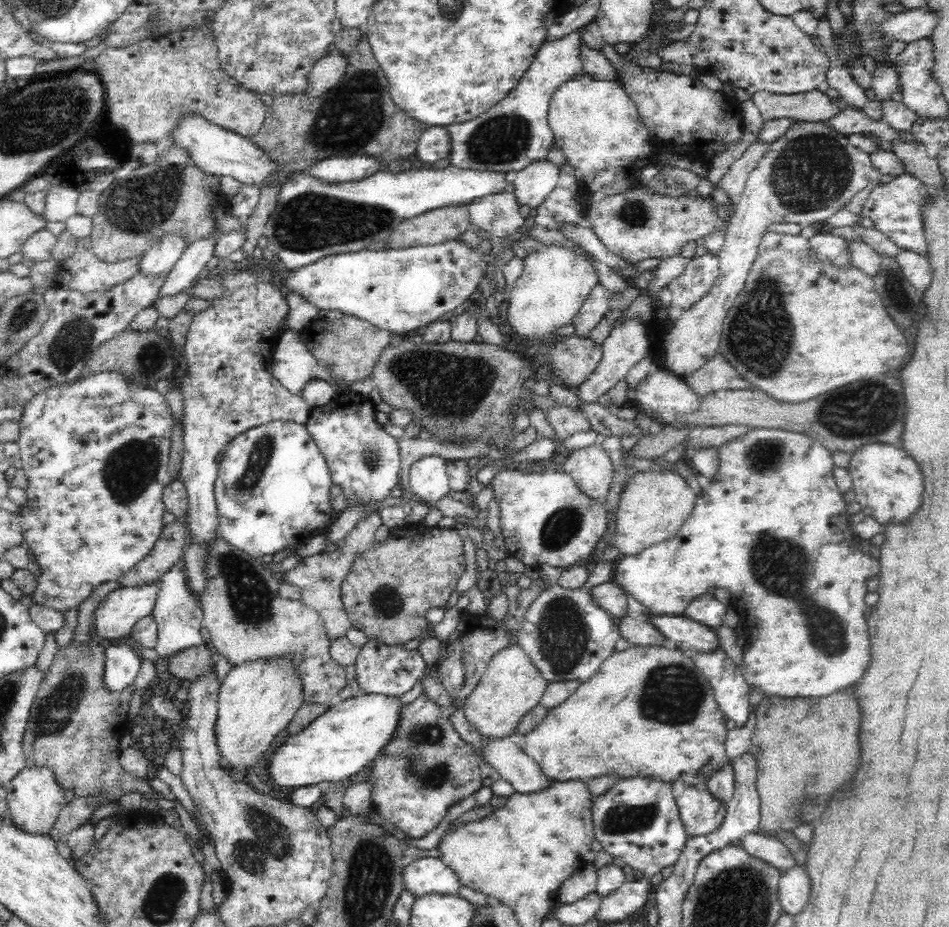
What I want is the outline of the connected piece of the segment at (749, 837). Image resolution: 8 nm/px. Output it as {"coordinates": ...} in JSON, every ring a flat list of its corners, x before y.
{"coordinates":[[748,832,738,840,740,840,740,848,746,854,772,864,780,872,786,872,786,870,798,866,792,852,788,850,788,846,784,842,778,840,778,836,762,836,758,832]]}

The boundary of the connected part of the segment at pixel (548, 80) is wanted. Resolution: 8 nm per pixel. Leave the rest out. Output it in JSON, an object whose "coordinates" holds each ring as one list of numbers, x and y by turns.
{"coordinates":[[582,28,570,36,564,36,562,40,546,42,536,52,528,72,520,78,518,86,514,86,504,100,500,100,494,108,474,120,448,126,448,136,452,144,452,166,462,170,500,172,514,176,534,162,548,160,550,146,556,142,548,124,548,102,560,84,584,72,584,66,578,56,582,42]]}

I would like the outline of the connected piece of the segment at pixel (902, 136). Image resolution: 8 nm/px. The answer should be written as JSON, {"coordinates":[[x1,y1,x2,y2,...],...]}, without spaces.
{"coordinates":[[842,104,840,114,828,120,828,126,832,130,838,130,838,134,850,138,852,134,862,134,870,132,874,140,884,140,884,142,898,142,904,140,906,144,918,144,918,140,912,136,912,132,902,132,902,130,892,130,884,120,872,120,864,114,864,110,856,110,854,106]]}

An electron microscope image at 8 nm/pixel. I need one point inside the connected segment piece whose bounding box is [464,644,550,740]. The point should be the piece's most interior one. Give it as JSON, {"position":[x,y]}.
{"position":[512,686]}

